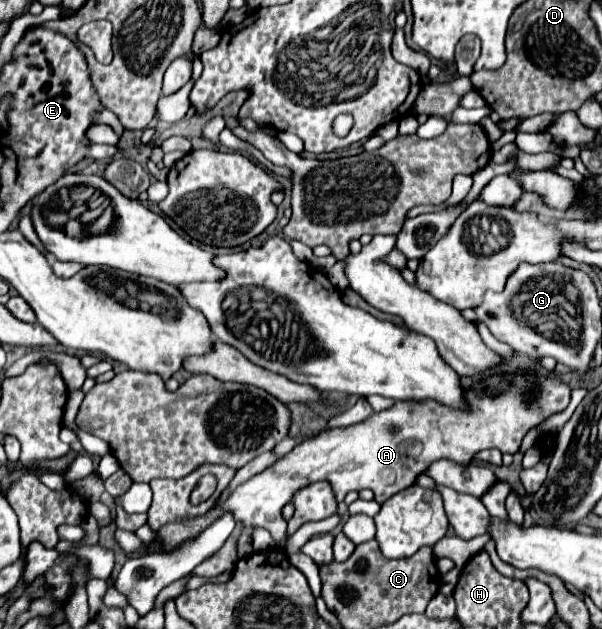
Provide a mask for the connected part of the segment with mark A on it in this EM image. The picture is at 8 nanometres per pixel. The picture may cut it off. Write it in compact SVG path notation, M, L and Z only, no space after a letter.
M501 373L483 377L465 391L465 401L469 405L467 409L455 409L433 399L395 401L393 407L373 413L359 425L329 429L297 445L291 453L287 453L287 457L233 489L227 501L221 505L203 515L161 525L155 541L161 543L159 551L173 551L181 543L203 533L225 513L231 513L235 523L243 525L237 539L237 559L249 559L253 555L251 541L255 527L267 529L273 541L286 537L287 521L283 519L281 511L303 487L317 481L327 481L339 503L349 491L371 489L375 493L375 501L385 503L397 491L413 485L425 467L441 457L467 465L475 453L491 447L499 449L501 453L517 453L527 431L539 427L553 413L565 411L569 399L571 387L561 379L543 377L539 373Z

